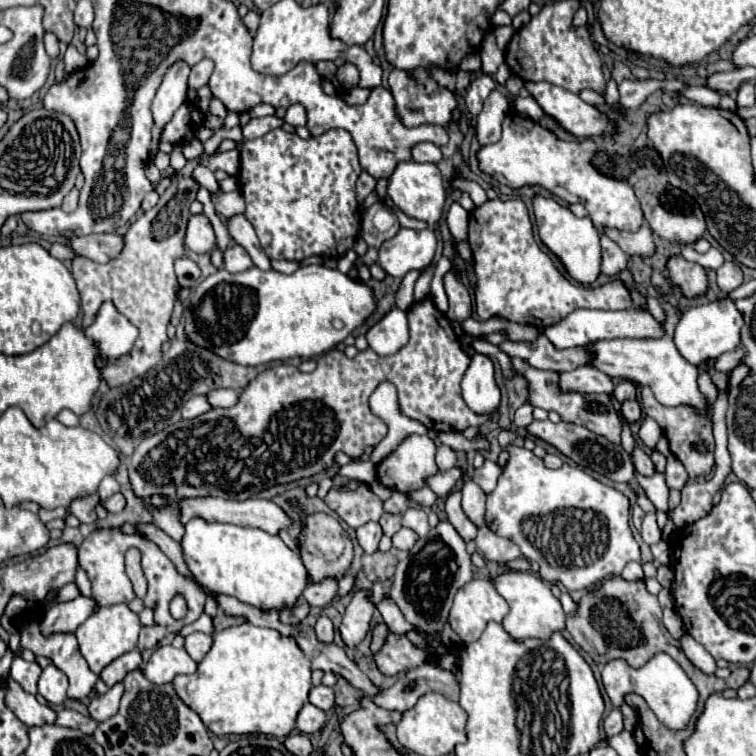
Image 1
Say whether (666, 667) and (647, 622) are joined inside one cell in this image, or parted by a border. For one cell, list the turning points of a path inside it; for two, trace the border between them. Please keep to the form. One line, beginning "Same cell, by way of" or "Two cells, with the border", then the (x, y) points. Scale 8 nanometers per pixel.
Two cells, with the border (620, 658), (625, 659), (632, 667), (640, 668), (649, 663), (654, 655), (667, 653), (688, 674), (688, 677), (698, 688), (698, 692)

